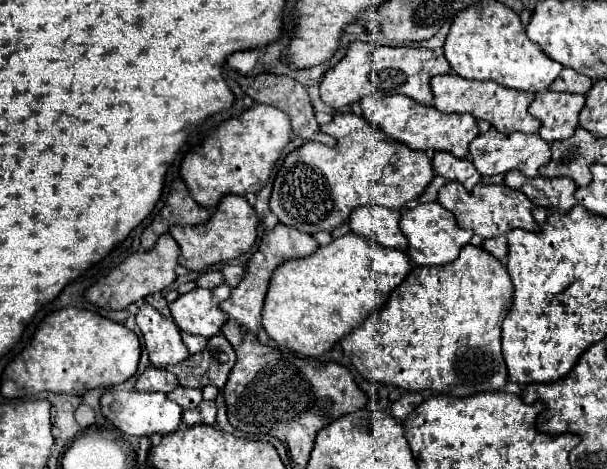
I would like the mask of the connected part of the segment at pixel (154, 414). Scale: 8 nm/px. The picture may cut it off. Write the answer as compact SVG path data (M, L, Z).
M107 390L101 396L101 414L119 430L131 436L151 436L151 434L171 434L181 424L183 408L171 402L163 392L121 392L121 390Z

